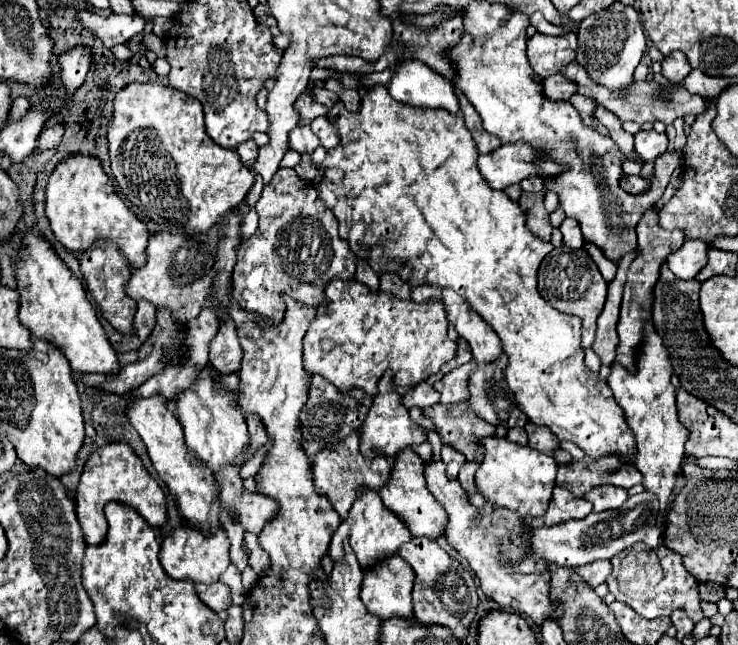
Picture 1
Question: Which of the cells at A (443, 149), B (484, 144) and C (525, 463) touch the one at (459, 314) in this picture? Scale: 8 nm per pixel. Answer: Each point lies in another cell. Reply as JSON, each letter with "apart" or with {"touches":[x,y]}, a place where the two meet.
{"A":{"touches":[478,313]},"B":"apart","C":"apart"}

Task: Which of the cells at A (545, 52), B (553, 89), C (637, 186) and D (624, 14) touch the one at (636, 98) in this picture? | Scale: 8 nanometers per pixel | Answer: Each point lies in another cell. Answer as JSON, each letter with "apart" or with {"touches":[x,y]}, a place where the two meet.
{"A":{"touches":[566,64]},"B":{"touches":[569,80]},"C":"apart","D":{"touches":[598,82]}}

